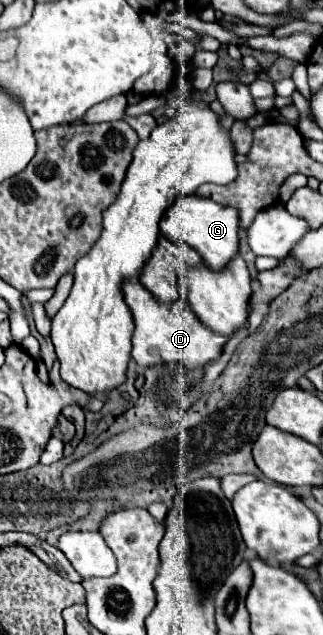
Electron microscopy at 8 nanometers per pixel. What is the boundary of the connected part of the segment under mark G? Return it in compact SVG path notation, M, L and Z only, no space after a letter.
M182 195L164 215L160 223L160 233L166 239L180 241L196 249L202 257L202 261L216 273L224 271L228 263L240 253L240 213L234 207L218 205L210 199L198 199L196 195Z

